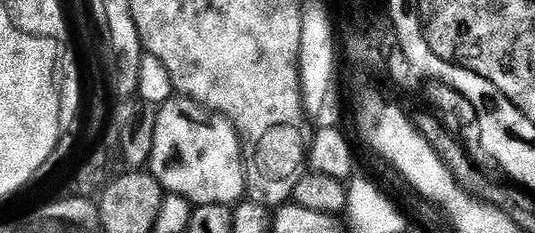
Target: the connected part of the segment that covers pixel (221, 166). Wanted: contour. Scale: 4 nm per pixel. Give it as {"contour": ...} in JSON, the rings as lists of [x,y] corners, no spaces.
{"contour":[[[189,102],[188,107],[164,105],[156,111],[154,125],[154,149],[150,174],[158,180],[165,192],[180,195],[193,205],[201,203],[222,203],[235,205],[245,198],[246,176],[244,173],[244,145],[235,124],[225,115],[213,114],[212,127],[204,123],[210,118],[208,108]]]}

